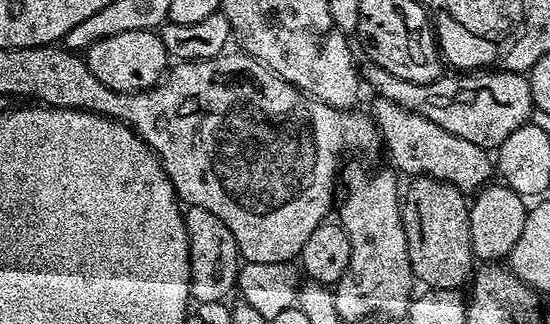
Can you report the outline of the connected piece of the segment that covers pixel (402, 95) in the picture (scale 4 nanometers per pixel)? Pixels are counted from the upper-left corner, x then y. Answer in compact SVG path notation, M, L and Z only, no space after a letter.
M375 64L362 70L362 78L376 89L375 93L386 100L394 100L402 108L414 112L418 116L426 116L426 120L434 120L438 128L446 128L446 132L454 132L454 136L462 136L462 140L470 140L470 144L478 144L484 150L495 151L504 140L519 126L531 119L534 107L532 93L527 77L523 73L510 70L492 70L491 72L456 72L453 78L441 76L433 82L411 82L394 76L394 72L386 72L386 68Z

